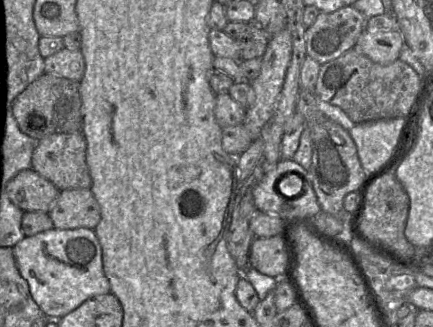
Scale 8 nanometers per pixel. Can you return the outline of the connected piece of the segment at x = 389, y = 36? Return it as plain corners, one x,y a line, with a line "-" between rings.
399,29
370,32
364,30
353,48
375,63
387,65
399,58
404,43

